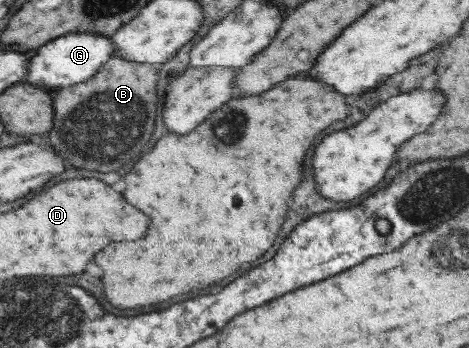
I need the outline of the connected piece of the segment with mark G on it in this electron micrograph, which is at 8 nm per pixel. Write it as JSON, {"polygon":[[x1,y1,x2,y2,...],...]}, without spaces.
{"polygon":[[92,32,67,33,47,41,30,53,27,63,26,82,55,93,62,88,90,79,110,58,113,57,111,37]]}

